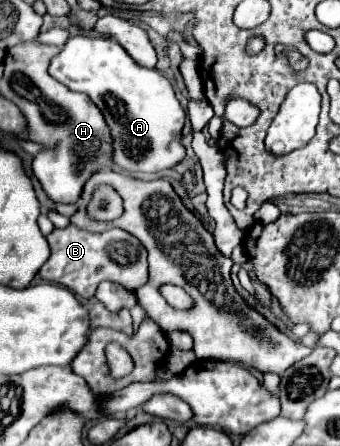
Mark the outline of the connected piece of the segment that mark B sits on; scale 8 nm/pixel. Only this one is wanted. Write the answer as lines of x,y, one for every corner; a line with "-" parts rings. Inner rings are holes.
74,224
66,228
54,228
46,236
52,254
40,268
40,276
48,282
56,282
60,286
70,288
74,294
82,298
92,298
98,284
104,280
114,280
130,290
140,288
148,282
148,262
146,262
146,248
140,244
138,238
124,230
106,230
100,234
78,230
-
108,250
126,250
126,266
112,260

